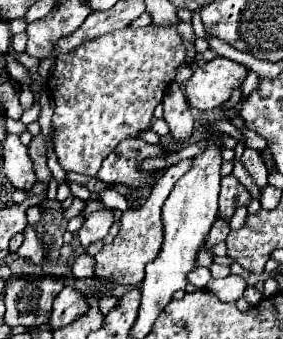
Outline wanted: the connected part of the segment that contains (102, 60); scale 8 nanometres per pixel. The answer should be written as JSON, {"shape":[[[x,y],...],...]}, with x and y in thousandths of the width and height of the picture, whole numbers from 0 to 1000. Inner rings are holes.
{"shape":[[[541,74],[505,86],[420,86],[350,115],[307,121],[251,156],[208,162],[194,174],[194,204],[173,227],[173,263],[194,286],[187,422],[208,487],[237,510],[265,504],[286,516],[336,516],[364,469],[413,434],[413,422],[456,404],[484,404],[491,386],[527,381],[541,322],[569,304],[583,263],[625,221],[625,204],[661,186],[654,168],[654,133],[633,115],[625,86],[555,86]]]}

